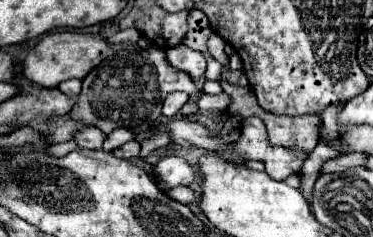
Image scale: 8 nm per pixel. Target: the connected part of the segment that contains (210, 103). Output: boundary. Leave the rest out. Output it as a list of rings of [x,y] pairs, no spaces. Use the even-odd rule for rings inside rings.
[[[221,91],[219,95],[203,95],[201,99],[199,99],[199,109],[201,111],[211,111],[211,113],[223,113],[223,111],[227,111],[227,107],[229,107],[229,103],[231,103],[231,97],[225,93],[225,91]]]

